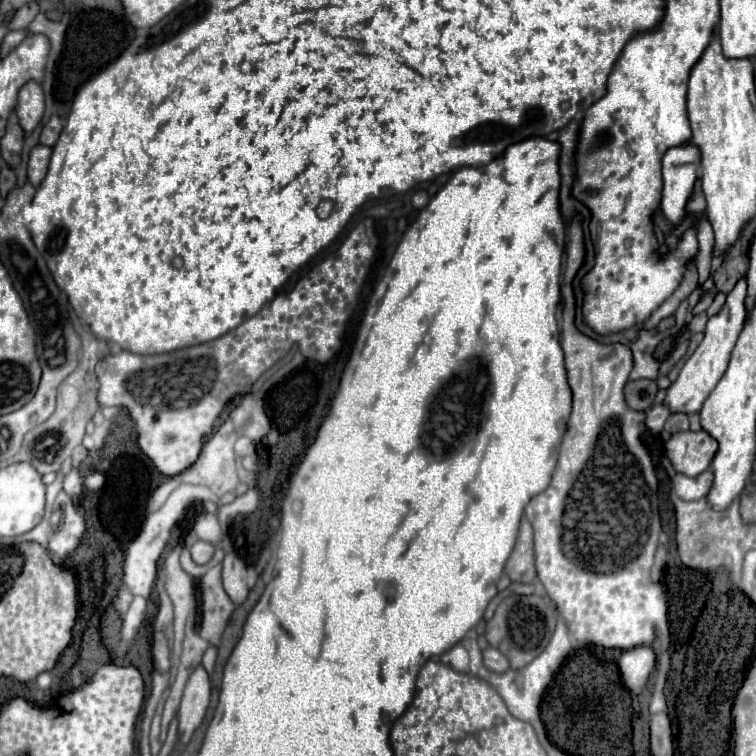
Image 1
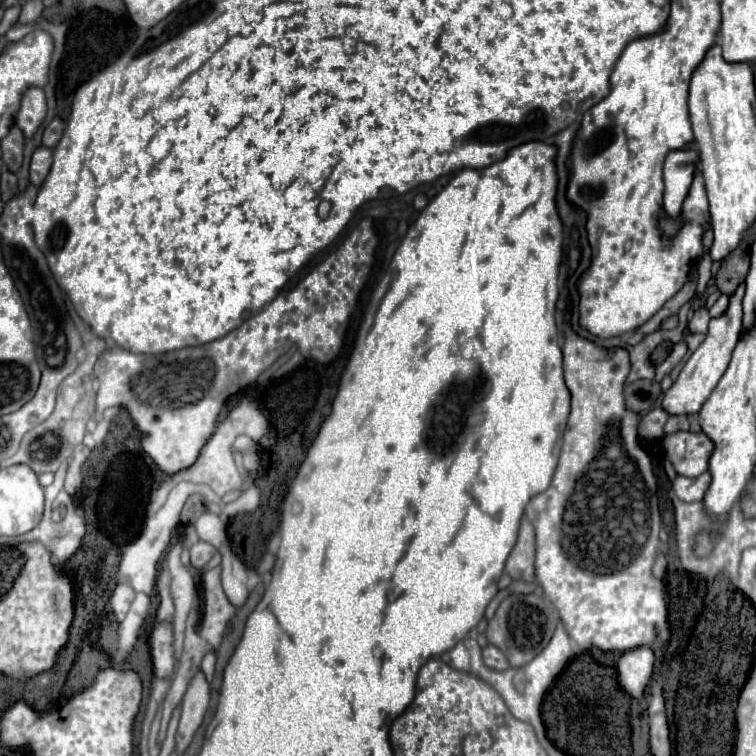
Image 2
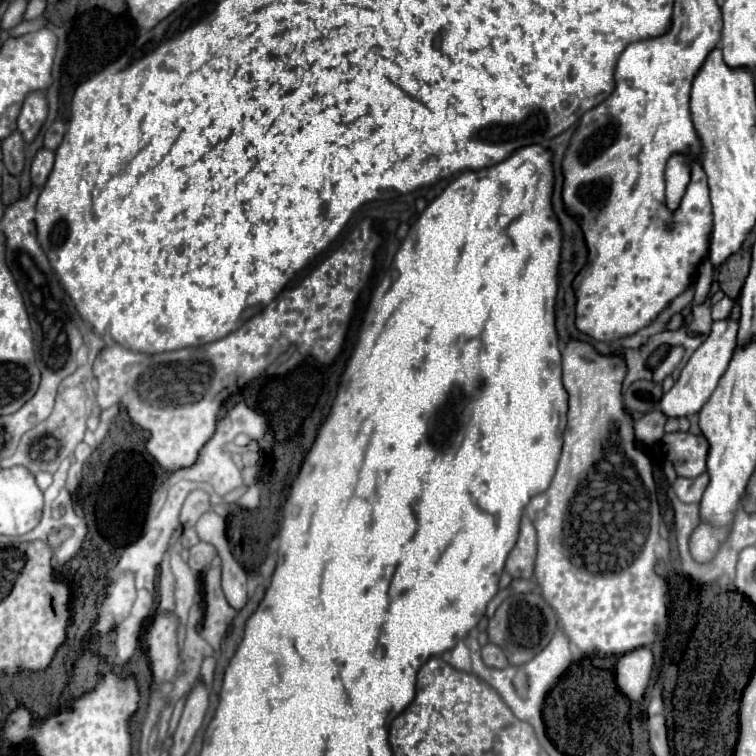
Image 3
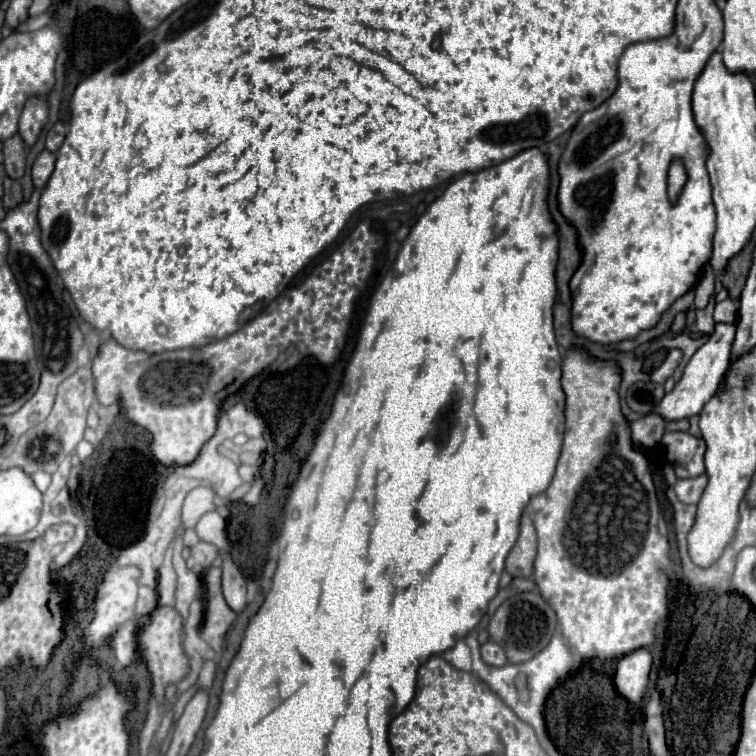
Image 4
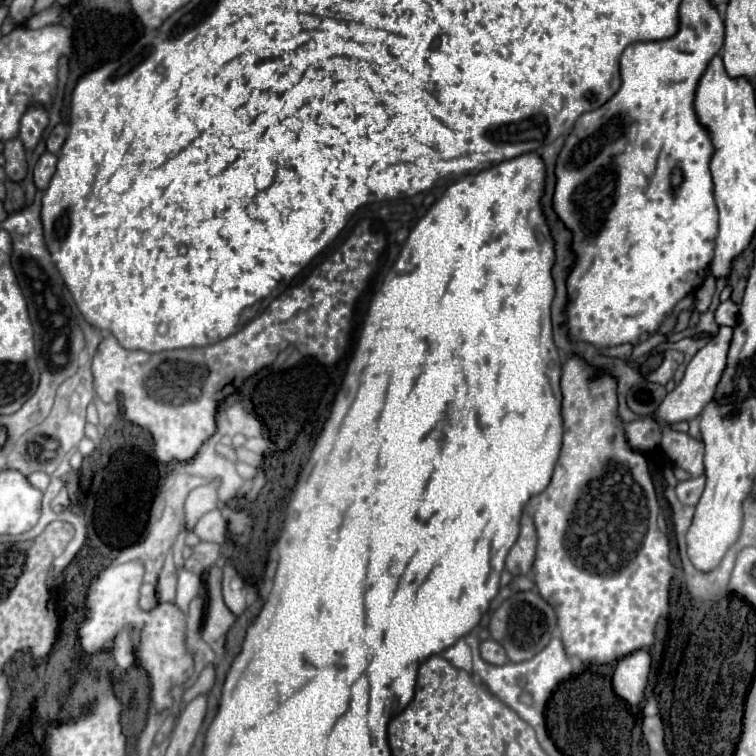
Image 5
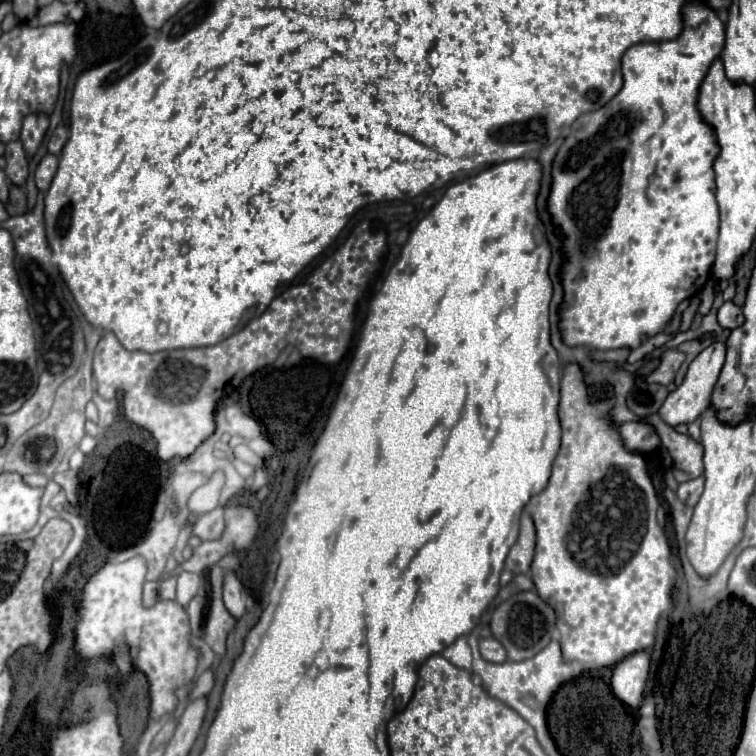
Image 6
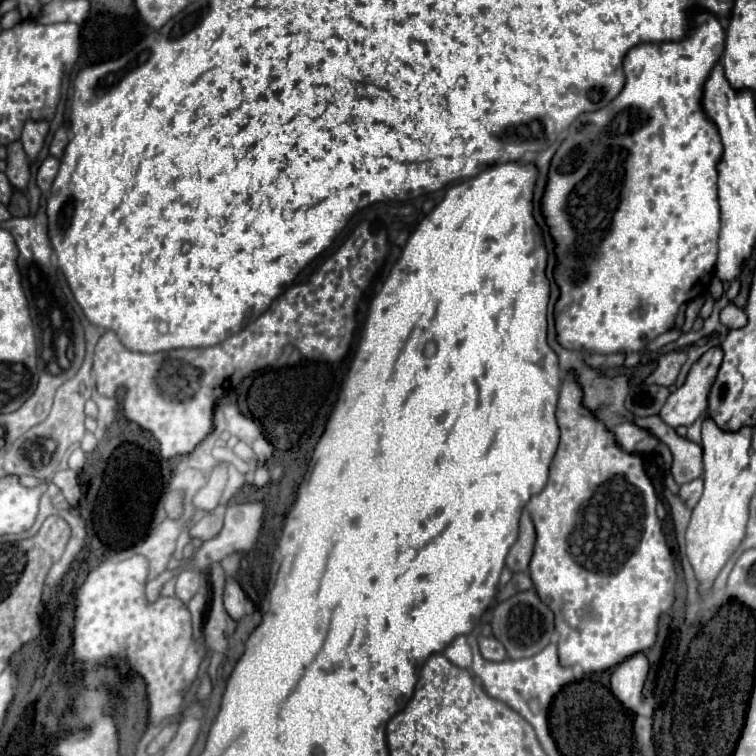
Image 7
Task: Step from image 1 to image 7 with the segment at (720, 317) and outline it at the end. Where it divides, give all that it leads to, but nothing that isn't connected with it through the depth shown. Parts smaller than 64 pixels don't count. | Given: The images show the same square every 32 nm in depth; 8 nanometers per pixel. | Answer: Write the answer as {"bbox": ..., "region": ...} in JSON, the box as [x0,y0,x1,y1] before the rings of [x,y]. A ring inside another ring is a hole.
{"bbox":[660,350,722,426],"region":[[[708,350],[692,368],[686,382],[670,394],[664,408],[660,410],[660,418],[672,426],[690,426],[696,418],[700,418],[708,406],[708,392],[716,378],[716,372],[722,362],[722,350]]]}

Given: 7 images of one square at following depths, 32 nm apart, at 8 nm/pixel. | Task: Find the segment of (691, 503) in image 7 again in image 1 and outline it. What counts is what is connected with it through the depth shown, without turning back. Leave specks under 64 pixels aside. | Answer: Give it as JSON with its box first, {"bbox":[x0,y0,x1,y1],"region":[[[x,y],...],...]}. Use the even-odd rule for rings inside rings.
{"bbox":[672,470,714,500],"region":[[[706,470],[694,478],[684,476],[684,474],[676,474],[672,480],[672,488],[682,500],[700,500],[708,494],[708,490],[712,486],[712,478],[714,478],[712,470]]]}

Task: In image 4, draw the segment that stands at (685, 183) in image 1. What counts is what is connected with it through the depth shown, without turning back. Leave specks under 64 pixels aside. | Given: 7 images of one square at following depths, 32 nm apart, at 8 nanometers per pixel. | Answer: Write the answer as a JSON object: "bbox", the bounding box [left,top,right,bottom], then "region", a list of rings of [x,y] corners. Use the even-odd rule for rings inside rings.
{"bbox":[668,160,686,200],"region":[[[674,160],[672,166],[670,166],[670,172],[668,172],[668,196],[670,196],[672,200],[678,198],[684,182],[686,182],[686,170],[684,170],[682,162]]]}

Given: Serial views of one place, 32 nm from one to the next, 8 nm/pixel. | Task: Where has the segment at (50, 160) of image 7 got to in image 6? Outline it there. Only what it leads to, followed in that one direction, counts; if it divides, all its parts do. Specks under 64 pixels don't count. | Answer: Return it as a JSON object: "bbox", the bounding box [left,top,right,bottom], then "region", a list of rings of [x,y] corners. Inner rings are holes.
{"bbox":[34,154,58,192],"region":[[[46,154],[46,156],[42,158],[42,162],[38,164],[36,176],[34,176],[34,178],[36,178],[36,186],[38,186],[42,192],[46,192],[46,190],[50,188],[56,170],[58,170],[58,156]]]}

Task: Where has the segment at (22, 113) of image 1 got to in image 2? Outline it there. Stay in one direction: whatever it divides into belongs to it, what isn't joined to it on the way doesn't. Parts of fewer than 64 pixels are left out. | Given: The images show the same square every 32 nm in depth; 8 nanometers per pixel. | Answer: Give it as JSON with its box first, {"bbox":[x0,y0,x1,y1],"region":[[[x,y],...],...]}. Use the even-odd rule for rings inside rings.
{"bbox":[16,88,46,138],"region":[[[28,88],[16,116],[16,126],[24,132],[26,138],[32,138],[44,118],[46,118],[44,92],[40,88]]]}

